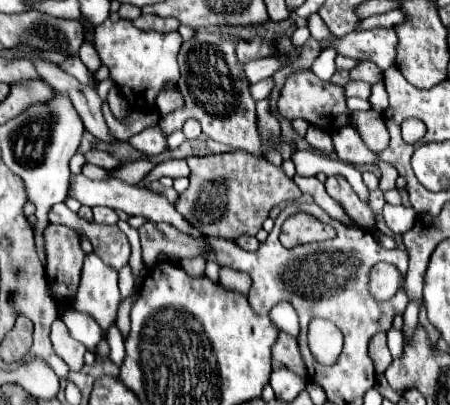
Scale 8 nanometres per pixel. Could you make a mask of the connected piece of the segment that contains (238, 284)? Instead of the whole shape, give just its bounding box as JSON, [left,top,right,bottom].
[218,267,251,295]

